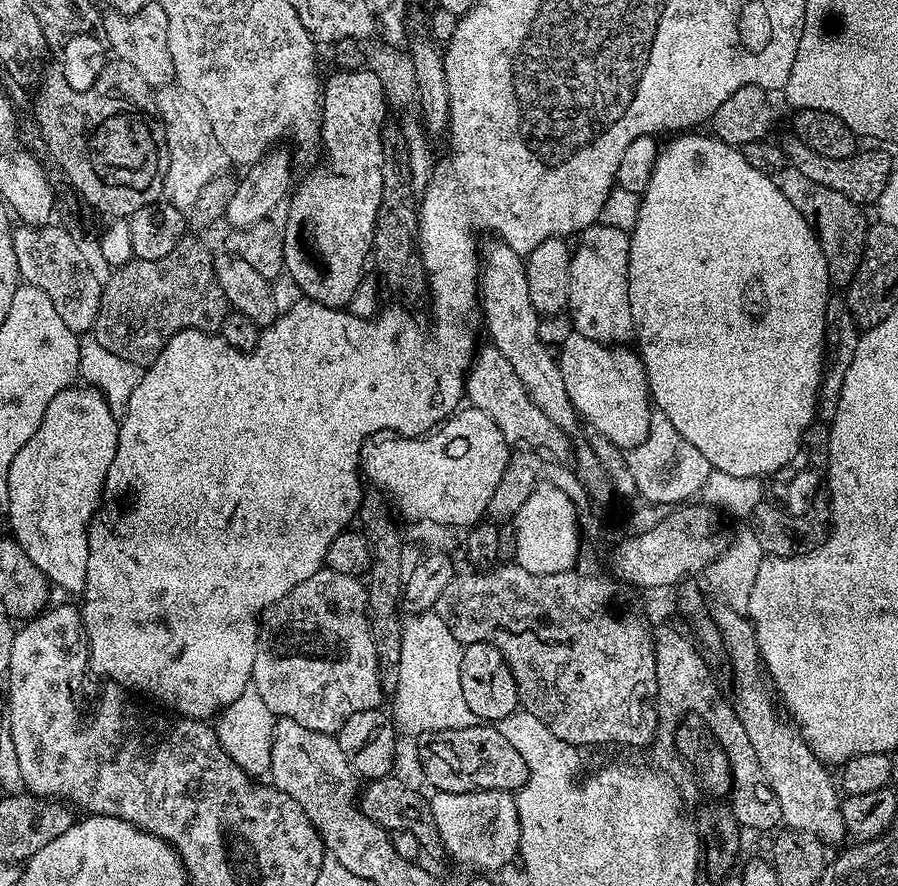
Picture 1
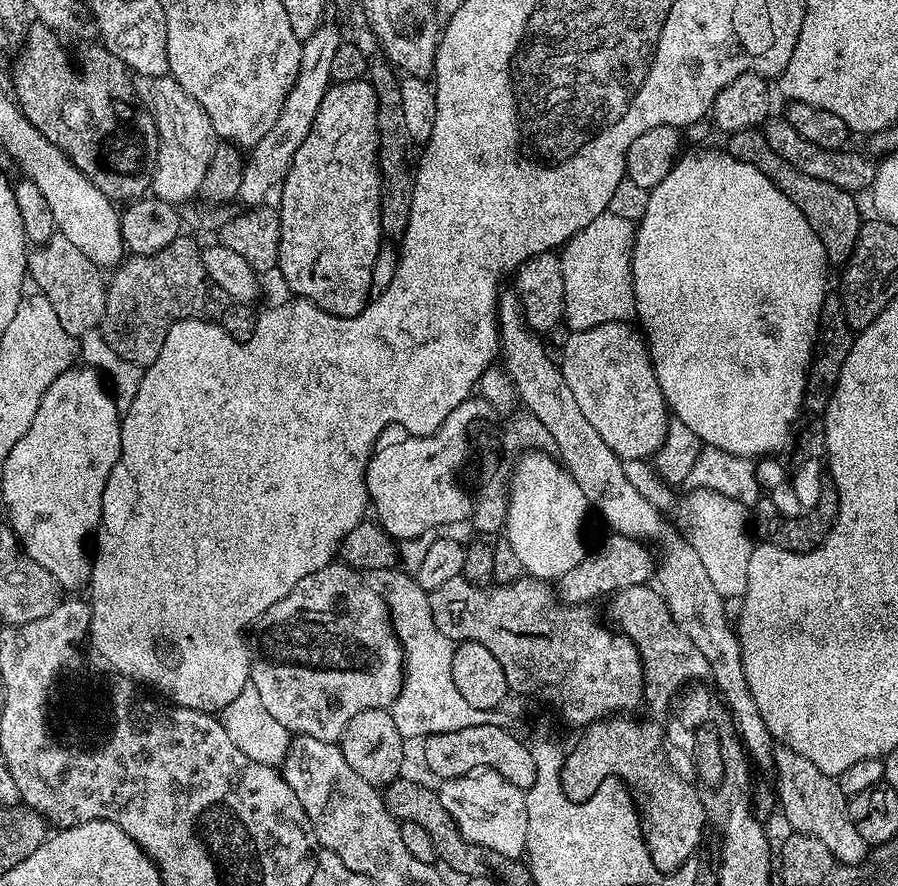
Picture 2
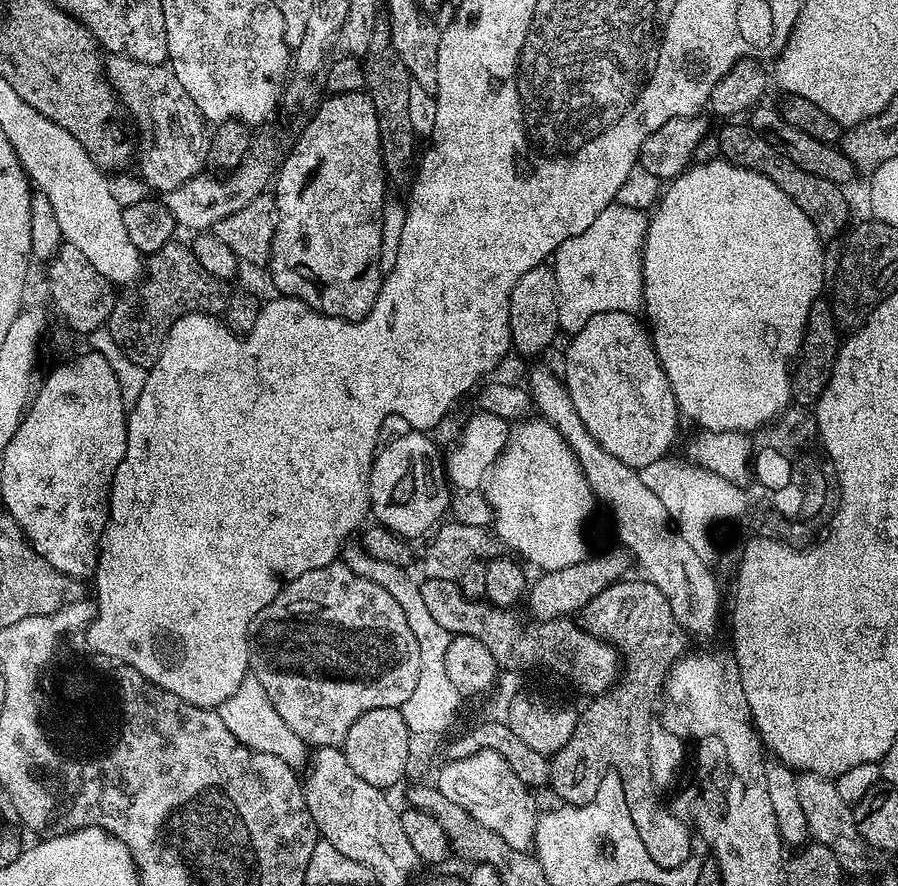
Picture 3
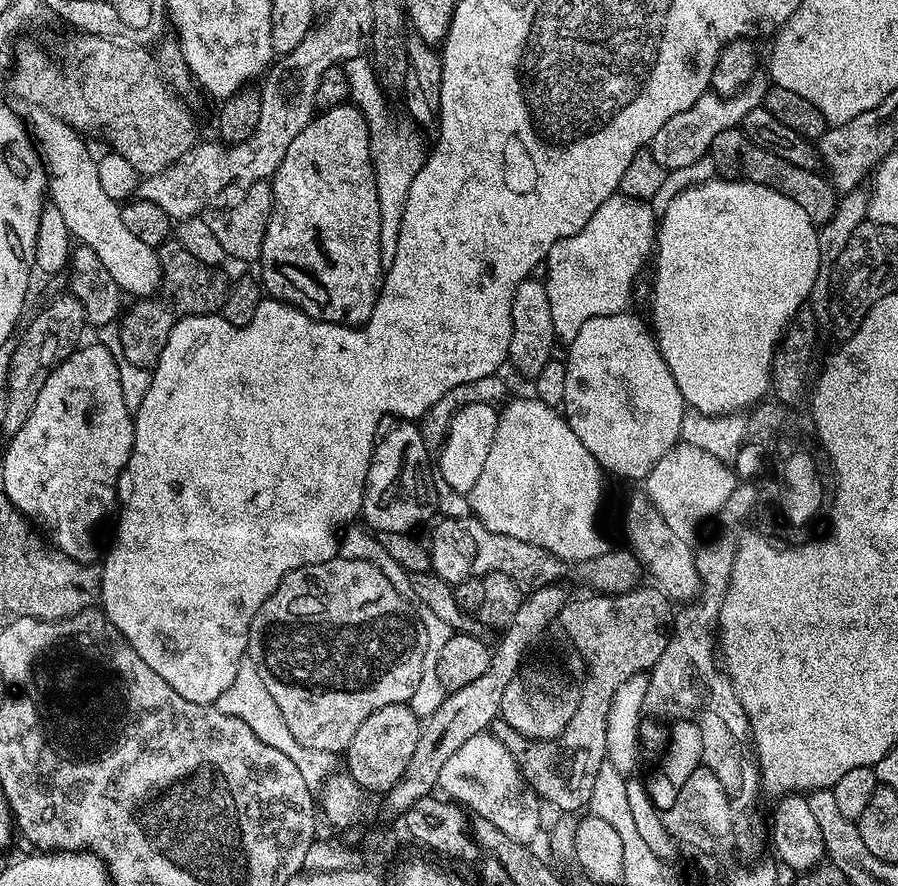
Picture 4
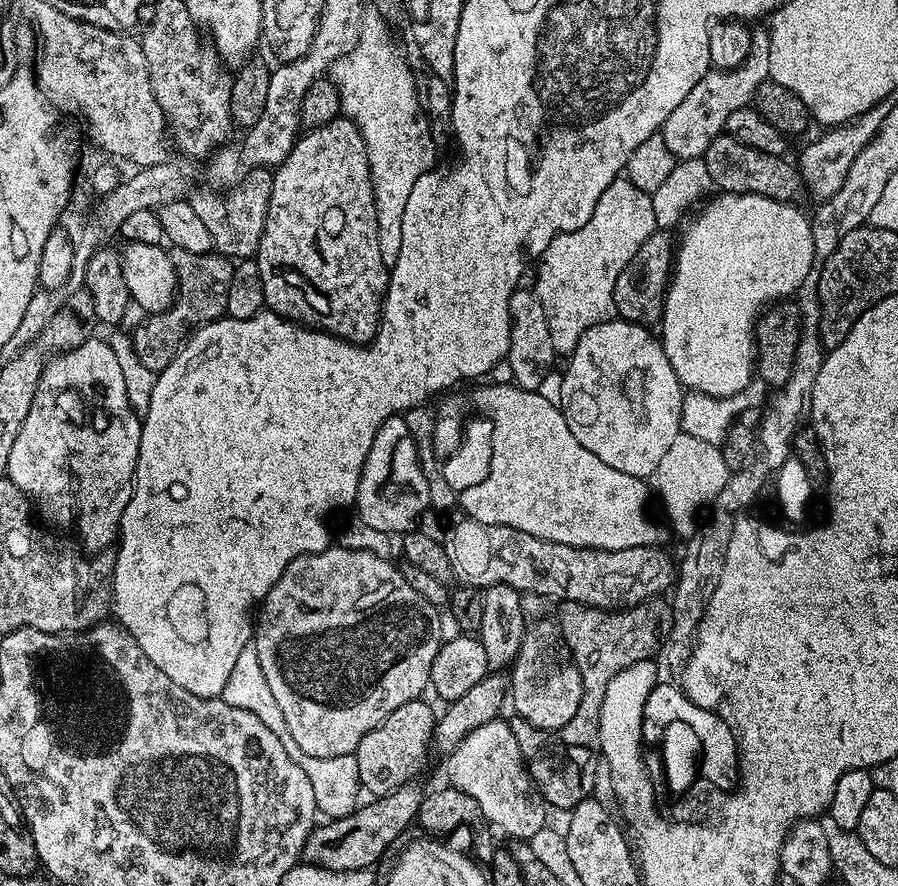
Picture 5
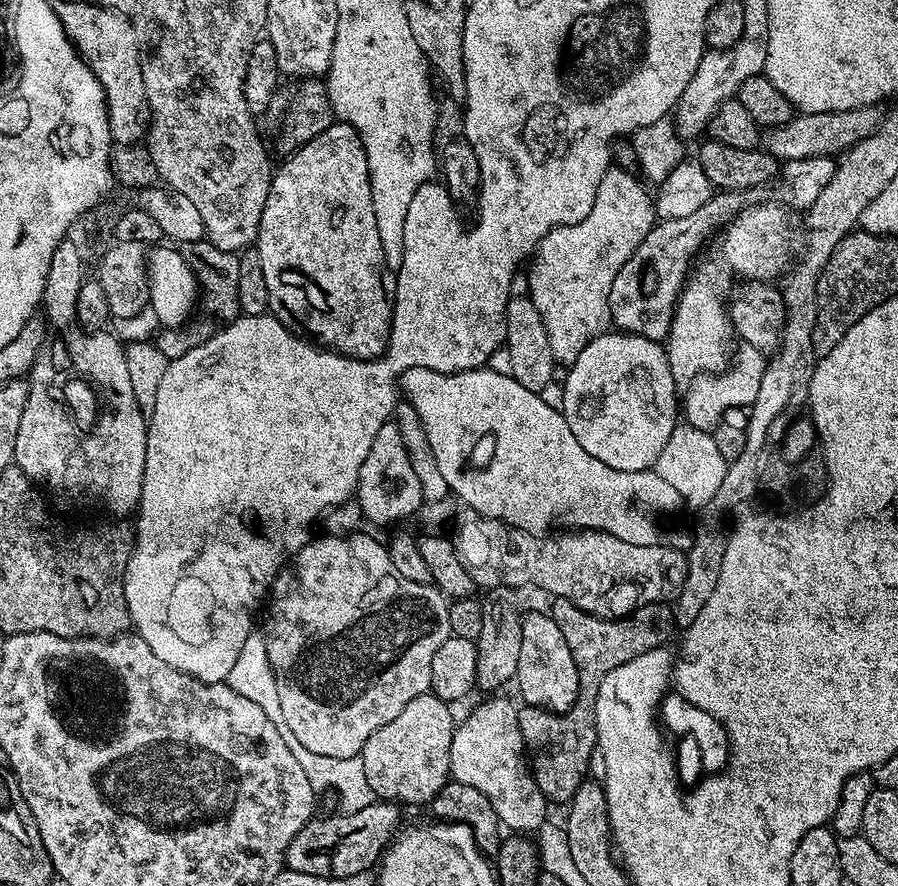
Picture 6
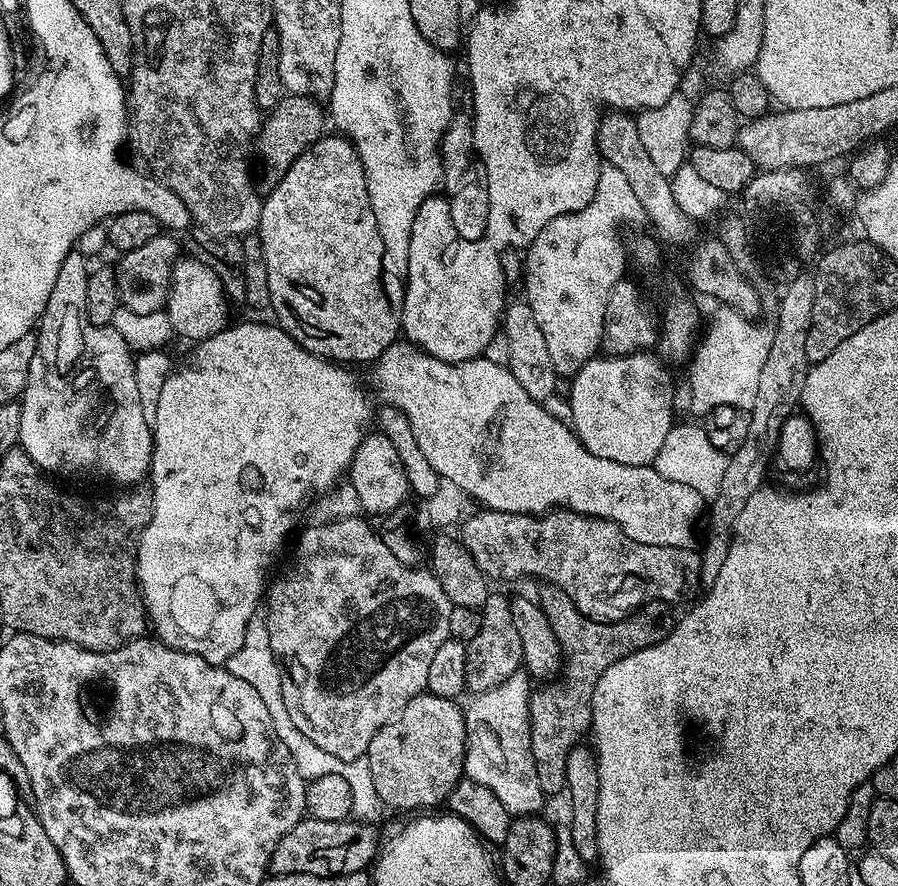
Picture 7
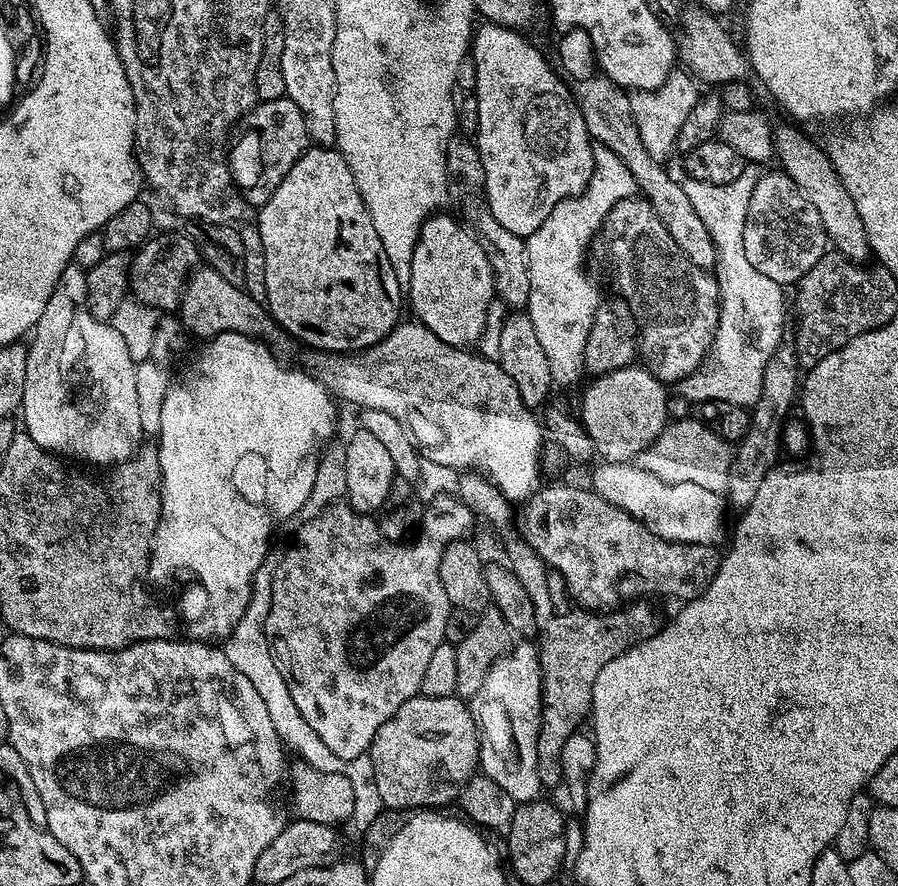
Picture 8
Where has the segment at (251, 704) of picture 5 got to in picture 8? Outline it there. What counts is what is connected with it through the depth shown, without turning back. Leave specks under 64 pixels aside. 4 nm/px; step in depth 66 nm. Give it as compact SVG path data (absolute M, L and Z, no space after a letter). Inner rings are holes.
M262 567L256 571L256 577L252 580L252 593L250 602L246 606L246 614L242 614L238 626L234 628L232 635L223 645L226 658L230 658L230 666L234 666L234 670L238 670L238 674L244 675L254 685L254 690L258 690L258 695L262 697L262 703L270 714L270 722L274 722L274 730L278 730L280 741L284 743L285 749L289 753L297 752L300 755L297 757L303 763L314 766L319 772L339 774L350 778L350 782L354 786L354 794L358 798L378 797L378 786L374 782L374 770L371 766L363 759L343 760L338 758L338 754L334 754L334 750L330 750L326 746L326 742L322 742L322 738L318 738L318 734L314 734L314 730L310 730L310 726L302 718L302 714L298 714L298 706L294 706L294 698L290 698L290 686L286 686L286 682L282 678L282 670L278 670L276 659L272 656L272 648L268 645L266 618L270 614L271 601L270 572L267 567Z

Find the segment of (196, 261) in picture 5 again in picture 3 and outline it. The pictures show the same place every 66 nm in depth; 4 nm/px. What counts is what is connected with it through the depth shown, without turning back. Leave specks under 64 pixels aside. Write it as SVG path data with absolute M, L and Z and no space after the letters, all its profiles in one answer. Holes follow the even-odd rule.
M173 242L162 246L162 250L151 253L147 257L139 283L115 297L113 312L106 326L110 334L114 334L114 342L118 342L122 354L126 354L130 362L149 369L154 362L158 362L166 334L170 326L178 322L178 318L191 312L223 313L226 292L220 288L223 288L221 281L202 270L202 262L194 258L187 243Z

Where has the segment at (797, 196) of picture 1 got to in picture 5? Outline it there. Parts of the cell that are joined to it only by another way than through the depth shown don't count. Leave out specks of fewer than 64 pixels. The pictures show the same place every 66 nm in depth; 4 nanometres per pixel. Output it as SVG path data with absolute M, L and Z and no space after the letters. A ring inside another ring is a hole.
M727 134L716 136L714 142L706 146L702 159L706 162L706 170L710 170L713 185L721 193L746 192L792 202L797 199L795 196L802 192L800 170L793 161L791 164L784 156L754 150L754 146L746 146L738 142L738 138Z

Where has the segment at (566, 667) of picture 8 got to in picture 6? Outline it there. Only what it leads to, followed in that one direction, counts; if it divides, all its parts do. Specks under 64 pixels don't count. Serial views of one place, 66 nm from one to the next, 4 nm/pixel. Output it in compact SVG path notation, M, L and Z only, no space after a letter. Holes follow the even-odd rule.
M555 597L551 601L551 616L558 624L570 653L577 663L580 692L568 712L552 712L540 707L521 707L518 722L526 755L530 761L530 771L536 780L538 790L553 805L567 805L574 798L581 781L589 773L588 759L593 759L596 747L596 695L602 678L610 670L630 662L638 654L651 648L667 645L668 635L674 629L674 612L667 603L647 604L629 612L627 616L615 620L601 620L574 606L568 599Z

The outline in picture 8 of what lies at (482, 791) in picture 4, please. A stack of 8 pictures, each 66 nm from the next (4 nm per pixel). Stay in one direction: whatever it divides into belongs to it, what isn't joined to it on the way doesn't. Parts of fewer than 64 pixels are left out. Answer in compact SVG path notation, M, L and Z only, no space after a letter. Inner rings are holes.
M520 643L496 659L490 674L486 674L486 682L482 682L478 694L472 696L470 707L483 744L479 771L498 782L517 804L526 804L542 792L538 778L538 740L543 674L537 645Z

